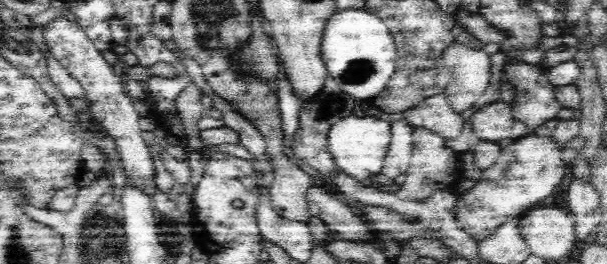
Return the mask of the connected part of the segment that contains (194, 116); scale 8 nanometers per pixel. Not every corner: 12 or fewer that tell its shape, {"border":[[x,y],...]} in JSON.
{"border":[[191,82],[177,98],[175,108],[181,118],[189,148],[191,186],[203,178],[203,160],[199,154],[201,90]]}

